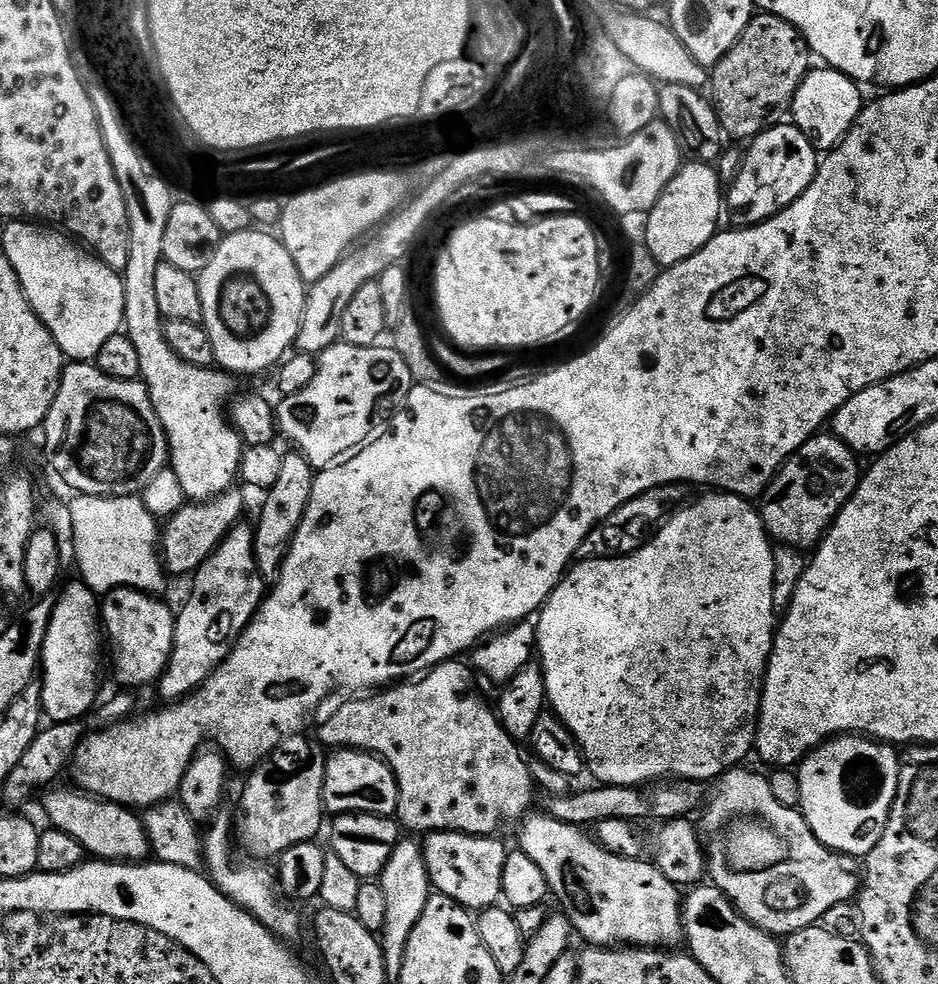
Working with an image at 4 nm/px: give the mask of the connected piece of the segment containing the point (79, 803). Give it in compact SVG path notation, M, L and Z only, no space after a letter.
M83 791L52 792L44 800L44 812L51 827L70 834L82 842L85 853L97 860L113 862L144 862L149 859L150 847L143 819L123 804L105 802Z

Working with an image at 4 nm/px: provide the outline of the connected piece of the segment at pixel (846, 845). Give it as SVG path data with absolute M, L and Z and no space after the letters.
M859 734L829 738L798 765L800 806L810 830L827 848L863 858L878 846L898 790L901 757L891 744Z

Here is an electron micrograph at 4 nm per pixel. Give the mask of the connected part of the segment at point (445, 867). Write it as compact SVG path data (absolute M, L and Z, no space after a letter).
M430 832L423 837L429 885L439 895L454 898L469 910L493 907L502 896L502 866L508 852L496 836L468 836L465 832Z

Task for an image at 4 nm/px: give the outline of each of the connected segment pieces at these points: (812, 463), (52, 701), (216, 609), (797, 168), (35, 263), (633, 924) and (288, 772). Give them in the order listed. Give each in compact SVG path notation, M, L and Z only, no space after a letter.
M817 434L807 440L782 465L762 493L764 505L759 505L758 511L769 537L780 546L815 549L832 527L836 515L844 509L844 503L856 492L862 475L856 460L857 453L847 448L837 436Z
M82 582L75 583L76 584L66 585L64 588L64 593L62 593L58 598L55 597L52 606L52 617L50 618L50 624L46 630L46 634L44 635L44 645L40 651L40 663L38 668L42 675L39 677L38 681L41 684L42 706L44 707L44 716L54 724L71 724L73 722L83 721L85 719L83 716L86 715L92 707L93 711L98 704L98 699L96 700L96 691L98 691L100 688L100 640L102 644L102 612L98 607L97 593L89 590Z
M239 522L230 529L215 552L202 562L200 568L191 577L192 589L189 590L180 612L178 608L175 613L176 629L172 656L168 659L164 675L158 681L158 689L160 688L161 694L165 696L165 701L183 700L185 696L204 685L206 678L210 678L214 669L228 657L230 650L236 644L236 639L247 630L249 622L260 609L260 604L266 595L266 578L261 574L254 554L253 525L246 523Z
M791 122L774 124L765 132L753 136L748 149L743 149L740 168L736 171L736 177L730 181L726 188L726 216L732 219L731 227L747 228L753 224L760 224L763 220L769 220L782 210L786 210L794 203L803 192L814 182L818 167L818 153L816 147L808 141L806 134L798 130Z
M36 222L5 223L3 256L20 279L30 306L72 362L95 361L106 338L124 328L124 277L63 231Z
M529 814L519 821L518 828L520 828L520 844L518 844L519 851L522 851L531 858L537 866L542 870L542 874L546 874L546 882L548 883L548 891L561 904L559 906L565 916L568 917L573 929L577 933L584 935L588 939L587 943L592 946L635 946L637 948L659 948L663 949L665 946L672 946L668 944L681 943L684 936L684 918L682 915L682 892L681 889L674 882L670 882L670 878L666 878L666 874L662 874L662 870L658 870L656 865L649 862L647 859L641 858L639 860L631 860L630 858L622 858L618 854L610 854L610 850L602 847L599 840L588 836L583 827L579 824L567 824L566 822L558 822L552 816L541 814Z
M307 735L292 736L280 743L279 748L262 764L251 769L248 781L244 784L244 793L240 796L240 813L234 816L234 832L244 843L249 857L260 862L279 858L290 846L301 844L307 840L319 837L320 827L324 824L326 813L324 810L324 765L326 752L319 743L307 740Z

